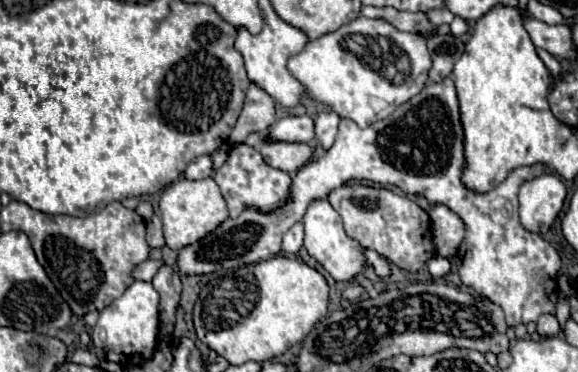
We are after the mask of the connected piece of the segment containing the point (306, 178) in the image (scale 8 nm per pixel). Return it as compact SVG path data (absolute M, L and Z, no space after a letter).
M444 77L440 83L426 83L416 97L366 129L358 129L354 121L342 119L336 141L324 157L298 169L288 201L282 207L274 211L244 207L236 219L228 217L204 239L182 247L176 257L178 271L182 275L204 275L270 259L280 253L286 229L302 221L306 205L314 197L324 199L332 189L350 179L368 179L382 185L396 185L404 193L424 195L430 203L442 203L454 209L466 221L466 237L456 257L460 279L482 297L500 305L510 327L538 321L542 313L554 313L554 299L558 299L556 273L562 265L560 255L538 233L526 231L518 219L518 185L526 177L532 177L532 173L548 173L550 169L542 163L516 167L492 191L474 193L462 183L464 165L464 131L456 87L450 77Z

